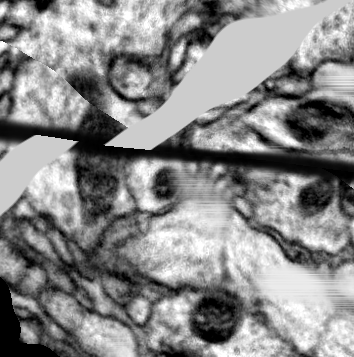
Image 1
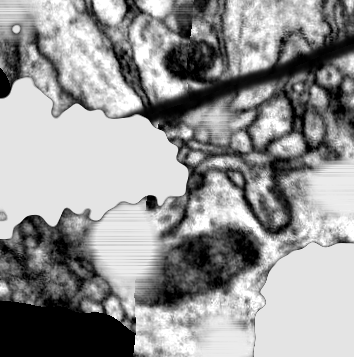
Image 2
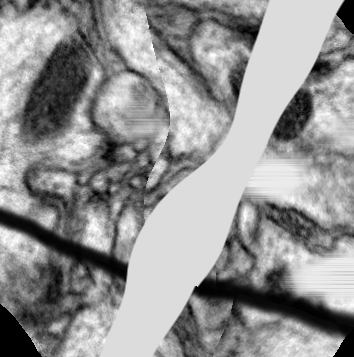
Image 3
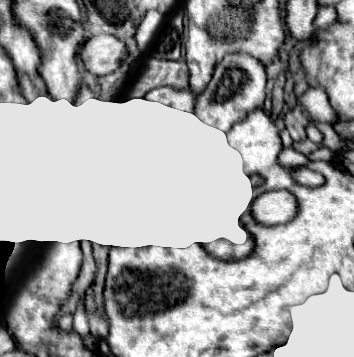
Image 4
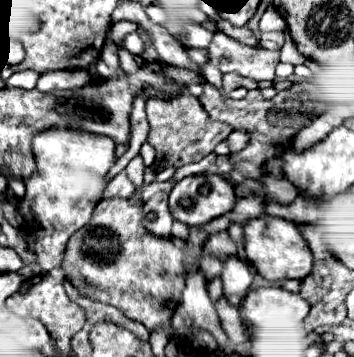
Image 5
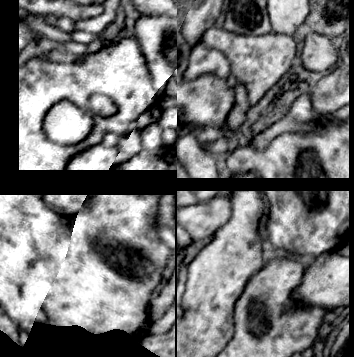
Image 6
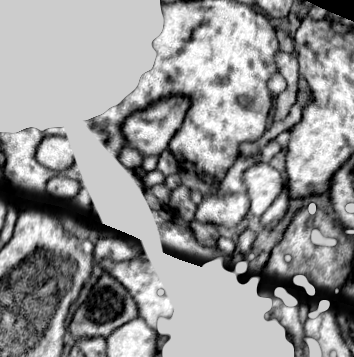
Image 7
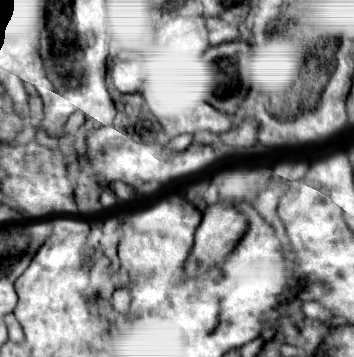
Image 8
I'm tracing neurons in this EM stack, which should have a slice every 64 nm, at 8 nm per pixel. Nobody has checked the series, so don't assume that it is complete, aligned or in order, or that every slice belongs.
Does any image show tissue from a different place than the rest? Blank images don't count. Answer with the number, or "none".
5

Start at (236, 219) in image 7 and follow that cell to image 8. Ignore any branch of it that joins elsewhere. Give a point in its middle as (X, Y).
(194, 321)

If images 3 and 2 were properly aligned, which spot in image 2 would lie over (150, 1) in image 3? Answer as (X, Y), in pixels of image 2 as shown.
(30, 229)

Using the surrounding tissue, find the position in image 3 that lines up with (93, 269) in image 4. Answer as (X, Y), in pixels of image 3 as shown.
(96, 48)

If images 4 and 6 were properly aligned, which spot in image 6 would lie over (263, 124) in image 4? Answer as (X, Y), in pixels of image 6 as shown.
(122, 57)

